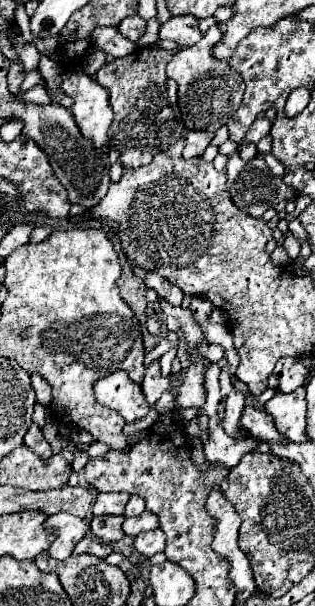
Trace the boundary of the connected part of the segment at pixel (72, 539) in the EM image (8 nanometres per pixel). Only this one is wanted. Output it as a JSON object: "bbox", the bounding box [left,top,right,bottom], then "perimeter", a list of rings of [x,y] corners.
{"bbox":[45,513,89,561],"perimeter":[[[71,513],[51,515],[45,525],[47,525],[47,529],[57,533],[57,539],[49,547],[49,555],[59,559],[59,561],[67,559],[73,553],[75,545],[87,535],[87,529],[89,529],[89,521],[87,519],[75,517]]]}

